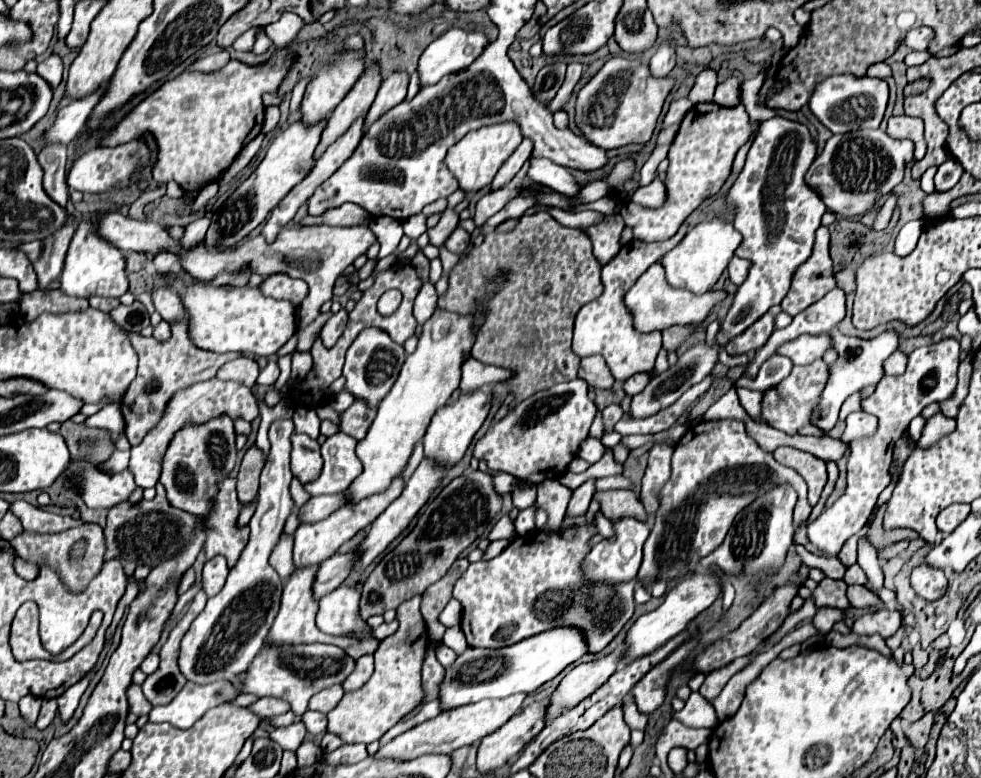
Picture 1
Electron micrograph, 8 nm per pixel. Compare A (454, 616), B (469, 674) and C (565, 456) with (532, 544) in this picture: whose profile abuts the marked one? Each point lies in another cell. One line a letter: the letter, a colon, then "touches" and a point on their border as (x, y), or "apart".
A: touches (461, 609)
B: touches (536, 634)
C: apart

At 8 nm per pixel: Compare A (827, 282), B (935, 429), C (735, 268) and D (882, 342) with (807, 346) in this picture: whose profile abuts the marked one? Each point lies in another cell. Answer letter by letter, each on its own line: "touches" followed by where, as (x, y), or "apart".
A: apart
B: apart
C: apart
D: touches (830, 340)

